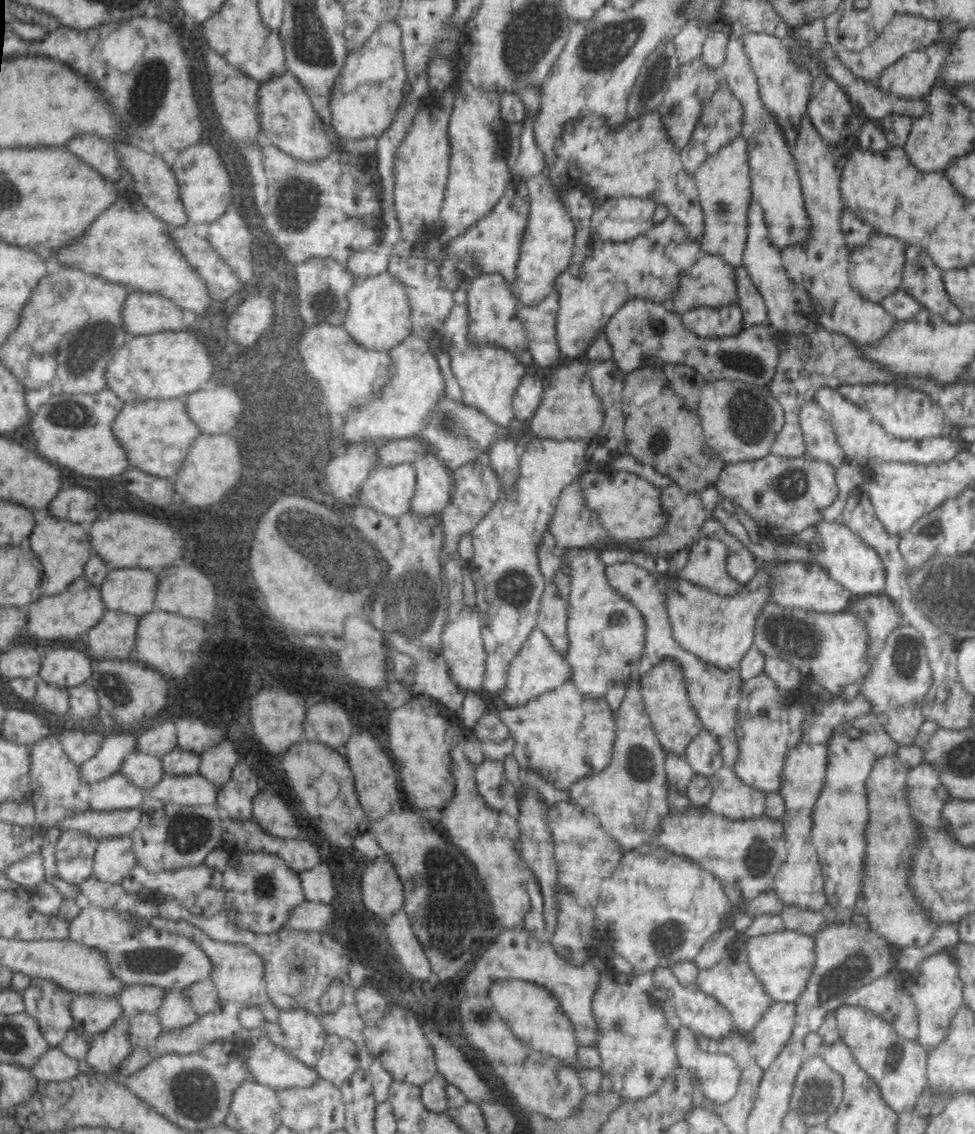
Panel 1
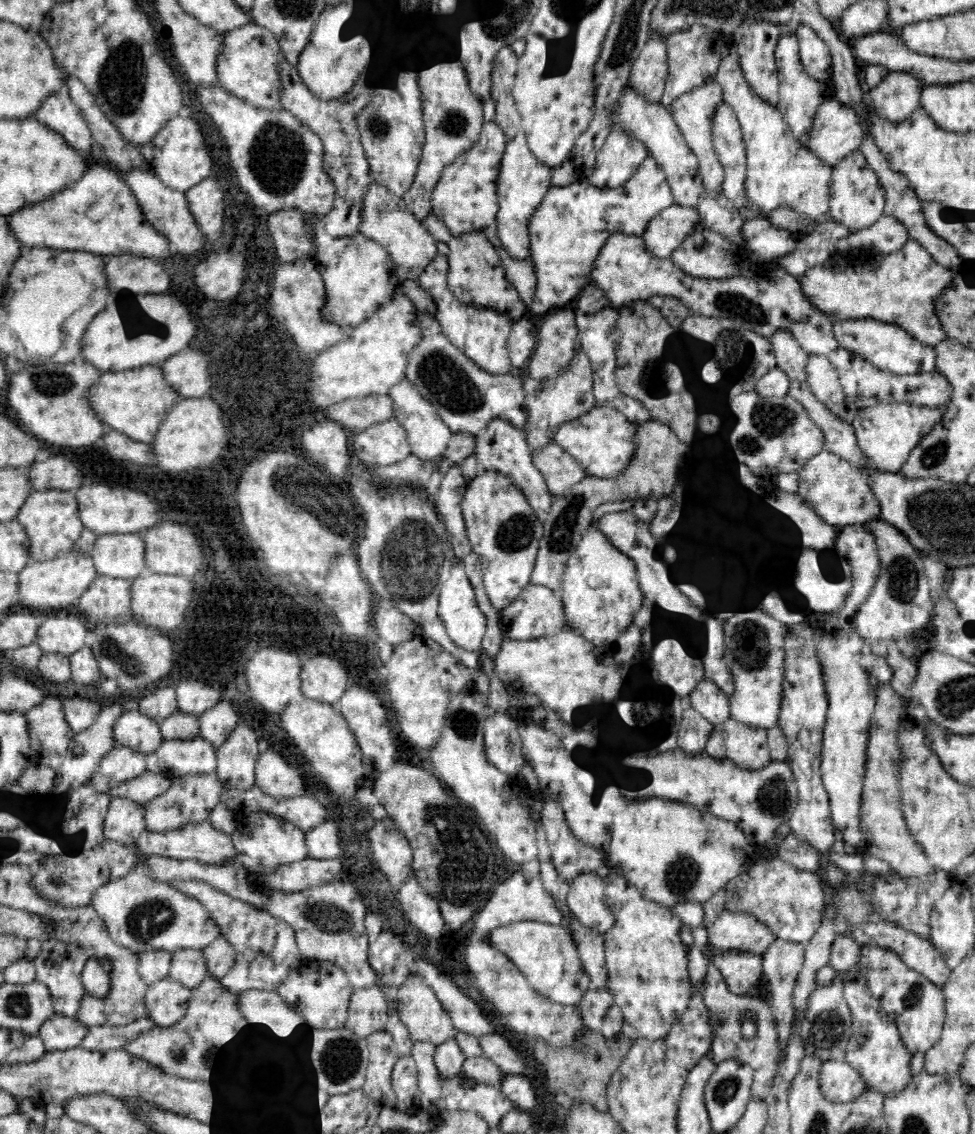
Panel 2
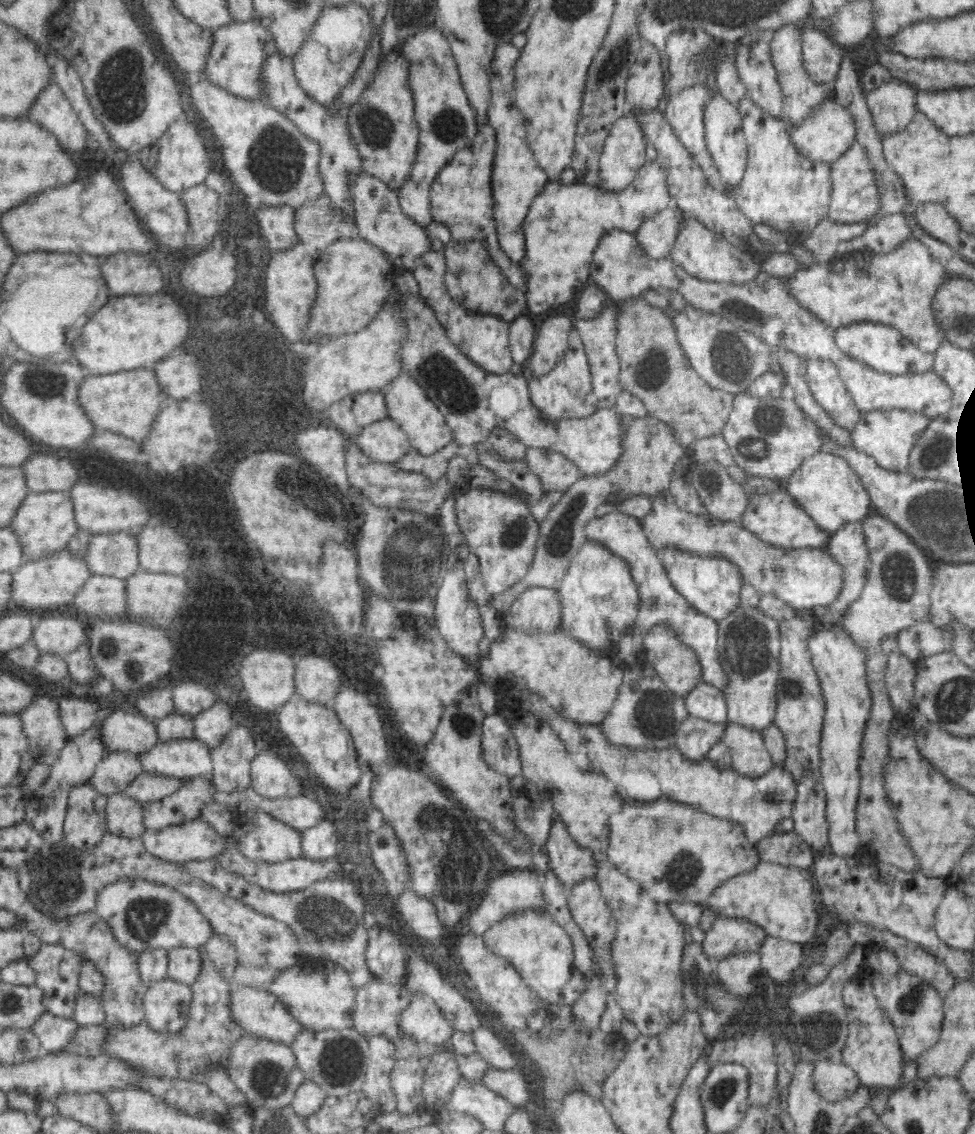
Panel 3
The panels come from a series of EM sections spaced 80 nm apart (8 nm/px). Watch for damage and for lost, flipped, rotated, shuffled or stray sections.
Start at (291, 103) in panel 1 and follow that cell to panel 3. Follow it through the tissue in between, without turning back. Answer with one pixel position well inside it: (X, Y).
(237, 61)

